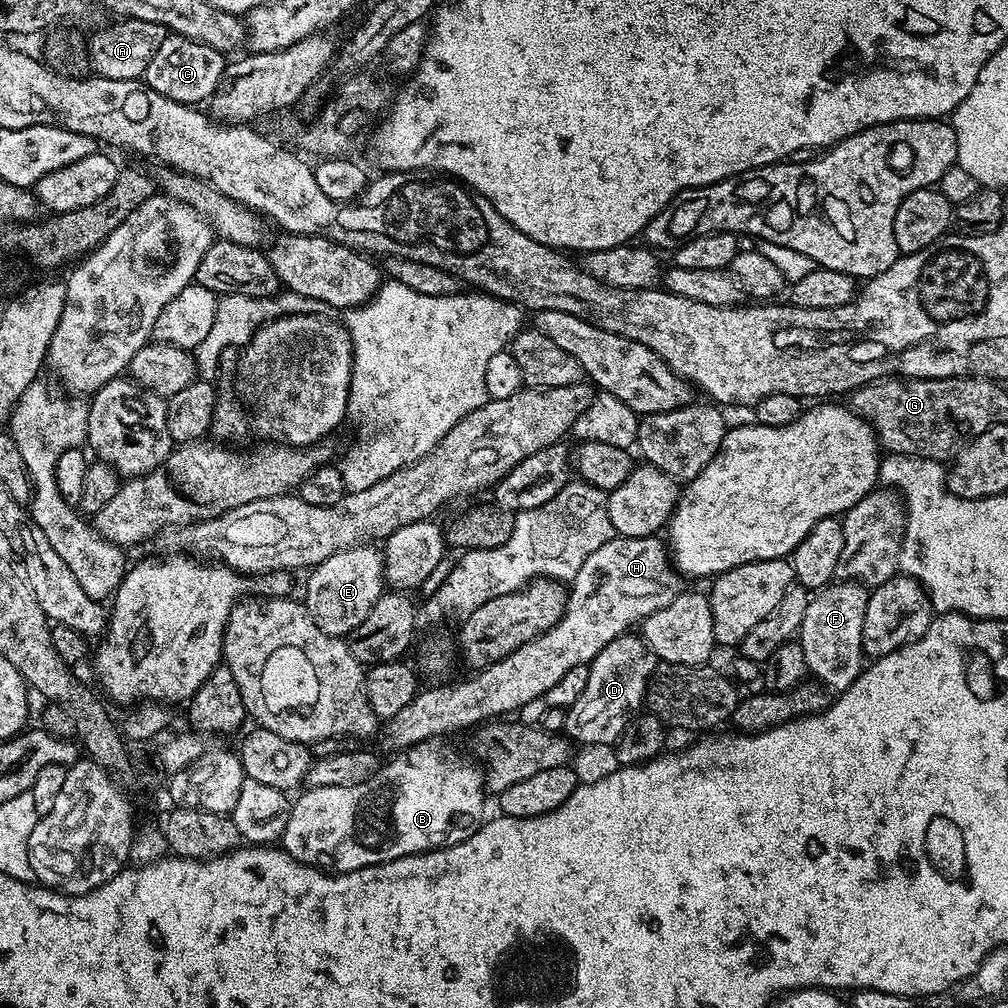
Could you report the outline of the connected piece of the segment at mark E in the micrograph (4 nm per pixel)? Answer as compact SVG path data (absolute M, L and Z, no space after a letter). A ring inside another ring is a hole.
M372 546L344 548L335 552L326 562L316 565L307 573L308 600L306 607L309 614L318 622L326 634L347 637L370 614L370 606L378 602L380 593L385 591L384 557Z

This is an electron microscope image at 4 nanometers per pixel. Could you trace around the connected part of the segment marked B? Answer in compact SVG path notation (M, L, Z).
M423 742L397 751L389 764L381 763L375 774L357 784L322 786L301 791L301 796L292 800L290 818L282 837L284 851L311 868L335 874L385 864L403 856L412 856L415 852L430 852L434 848L464 840L476 831L478 821L485 815L484 774L471 759L443 756L436 744L439 743Z

